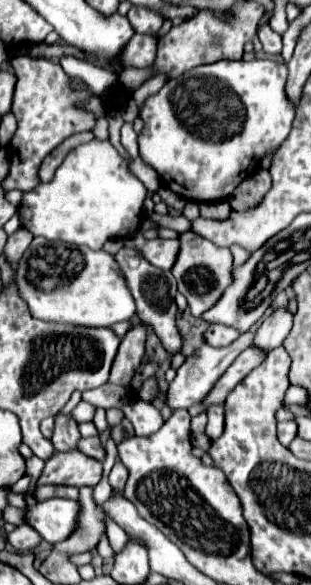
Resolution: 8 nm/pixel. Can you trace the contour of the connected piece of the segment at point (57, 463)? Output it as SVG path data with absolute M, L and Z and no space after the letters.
M80 451L54 453L46 461L38 485L72 485L72 487L96 487L102 479L102 463L86 457Z

